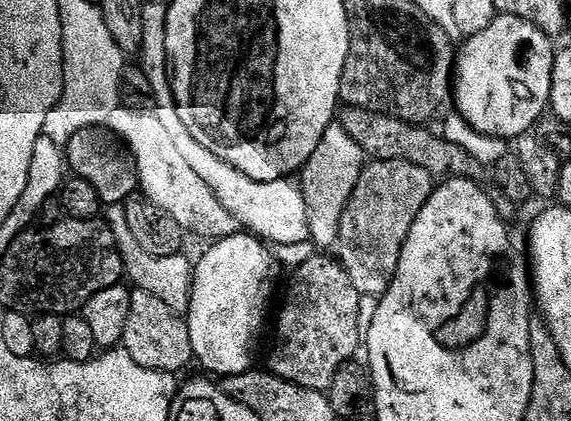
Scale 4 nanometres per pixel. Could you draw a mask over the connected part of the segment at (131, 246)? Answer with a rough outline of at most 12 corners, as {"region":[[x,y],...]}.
{"region":[[123,204],[104,218],[123,272],[174,312],[190,307],[193,262],[153,257],[136,242]]}

